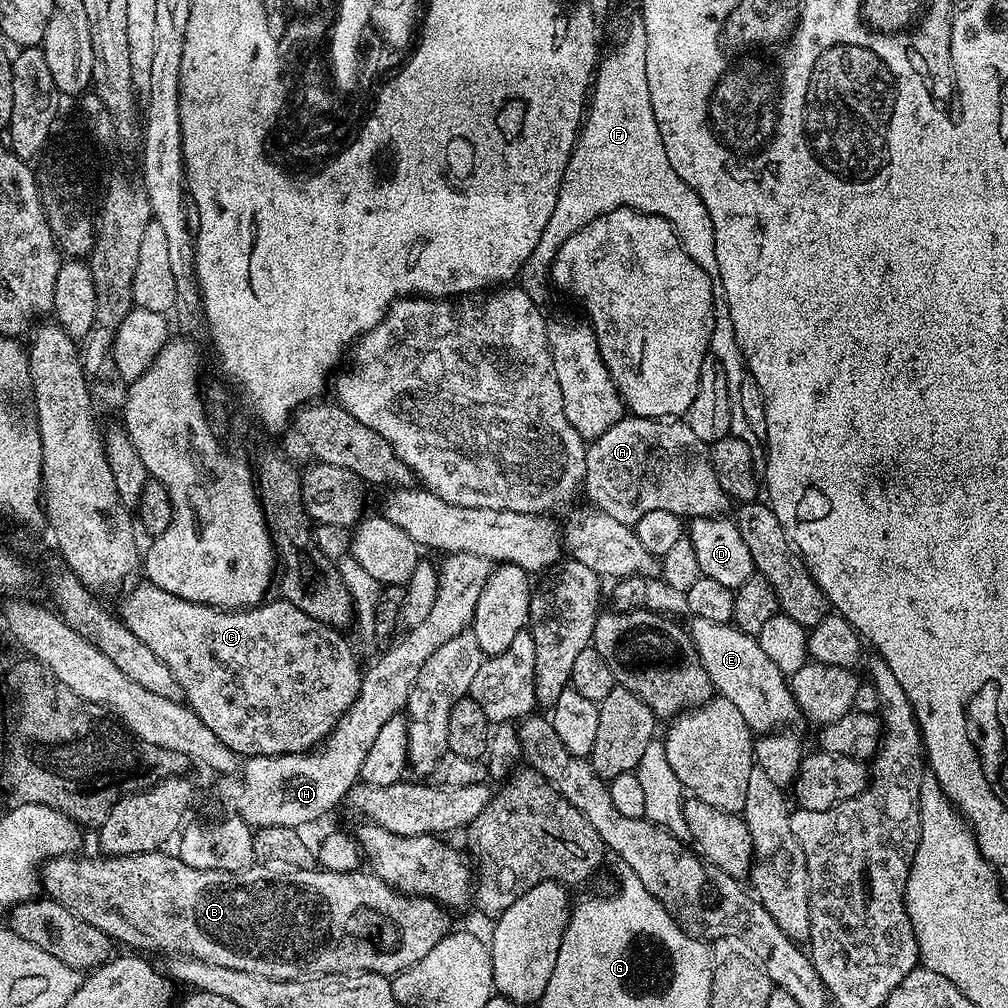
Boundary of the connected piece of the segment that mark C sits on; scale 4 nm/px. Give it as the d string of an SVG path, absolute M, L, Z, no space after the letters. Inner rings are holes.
M141 582L137 588L130 589L121 598L120 609L118 609L120 621L128 627L130 634L134 634L134 638L142 638L142 642L146 642L146 646L150 646L150 650L156 657L162 658L162 662L166 662L166 666L170 666L170 674L174 674L174 682L178 682L183 703L192 708L194 714L198 714L198 718L202 718L202 722L206 722L206 726L210 726L210 730L214 730L218 742L225 744L230 751L236 753L237 757L240 758L253 755L284 755L291 752L307 752L309 749L315 748L331 734L335 724L346 714L347 708L351 706L359 694L362 668L356 665L356 656L352 653L351 646L344 641L345 633L310 618L310 614L302 614L302 610L298 610L298 606L294 606L289 600L272 599L265 599L261 603L252 605L251 608L237 608L235 610L211 608L209 604L195 604L186 598L178 598L158 586Z

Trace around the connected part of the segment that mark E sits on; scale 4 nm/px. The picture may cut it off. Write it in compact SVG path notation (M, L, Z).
M695 618L691 623L692 645L696 647L696 653L706 670L706 674L710 674L713 689L730 702L734 702L734 706L738 706L738 710L742 710L742 718L746 718L746 722L753 733L767 734L781 726L791 725L788 723L795 716L798 716L798 709L796 700L792 696L789 681L786 679L784 672L778 670L778 666L774 666L774 662L770 662L770 658L766 658L759 639L746 634L733 623L710 622L706 618Z

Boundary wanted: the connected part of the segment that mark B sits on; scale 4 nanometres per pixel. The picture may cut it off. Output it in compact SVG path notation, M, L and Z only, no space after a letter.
M168 850L135 852L132 856L84 855L55 856L43 865L42 888L47 899L66 906L82 922L98 926L114 942L129 944L129 949L165 948L168 954L193 956L214 962L214 966L246 970L246 974L271 980L325 972L376 972L391 978L424 960L453 927L449 909L437 900L398 892L368 870L331 872L265 860L237 872L223 872L186 866Z

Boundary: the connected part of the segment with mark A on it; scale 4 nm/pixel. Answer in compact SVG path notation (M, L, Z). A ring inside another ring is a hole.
M629 415L595 437L586 448L582 492L588 495L589 505L629 526L635 526L638 518L642 518L642 514L650 514L650 510L670 510L670 514L681 518L695 518L724 516L730 505L730 497L722 490L718 476L714 474L714 466L708 460L708 448L704 441L680 418L655 420Z

